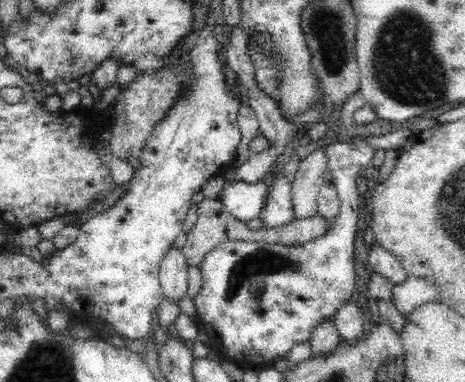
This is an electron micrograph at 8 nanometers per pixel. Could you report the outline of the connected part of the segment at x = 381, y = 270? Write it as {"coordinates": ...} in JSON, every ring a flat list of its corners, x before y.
{"coordinates":[[370,241,369,243,368,260,368,266,374,272,380,274,394,285,401,284,408,277,407,270,398,260,398,257,376,242]]}

